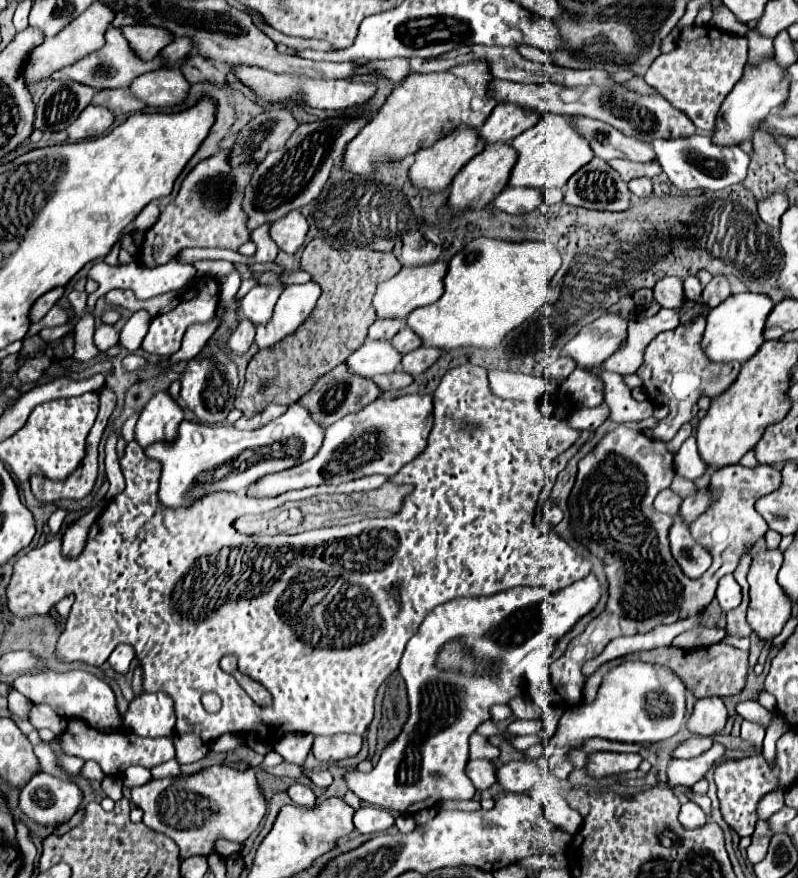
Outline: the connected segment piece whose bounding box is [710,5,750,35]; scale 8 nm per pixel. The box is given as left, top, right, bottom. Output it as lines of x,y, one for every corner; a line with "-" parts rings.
718,5
718,7
712,7
712,19
710,19
710,25
726,31
726,33
732,33
732,35
744,35
748,33
748,25
736,21
736,17
724,7
724,5

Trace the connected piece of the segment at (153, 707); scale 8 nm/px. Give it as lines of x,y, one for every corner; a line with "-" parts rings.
141,693
124,715
124,727
140,737
160,737
174,733
174,703
164,693

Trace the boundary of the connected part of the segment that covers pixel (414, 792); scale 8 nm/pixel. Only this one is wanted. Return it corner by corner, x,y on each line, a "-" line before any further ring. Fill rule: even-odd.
590,573
588,577
544,597
542,587
512,587
508,591
500,591
494,595
486,597
458,597
448,603
442,603
434,611
430,611
416,635
408,641
402,661
400,661
400,675
406,681
406,691
408,691
408,705
410,705
410,715
408,721
404,723
400,735
386,743
382,749
378,765
370,773
360,773
348,769
344,773
344,781
348,783
348,789
354,791
362,801
384,807
388,811
398,811
398,813
418,813
422,809
430,809
442,799
472,799
476,789
472,781
464,775
464,765
468,761
468,737
470,733
476,731
476,727
490,719
488,709
492,705
508,703
512,697
516,697
522,691
524,685
524,667
532,657
550,657
554,653
556,641
572,629
572,625
586,615
590,609
600,599
600,583
598,579
-
450,637
464,637
464,643
472,647
472,653
480,659
490,659
498,661
500,667
494,673
468,679
464,675
454,675
440,671
434,665
436,651
450,641
-
432,771
442,773
442,779
434,779

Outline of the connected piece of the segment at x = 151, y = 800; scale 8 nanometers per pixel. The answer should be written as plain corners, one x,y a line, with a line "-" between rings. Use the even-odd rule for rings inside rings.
212,765
194,775
180,775
180,777
166,777
166,779
152,779
146,785
132,787
132,801
136,807
144,811
144,825
156,833
170,837
180,847
180,857
192,855
210,855
216,847
218,839
226,839
232,843
244,843
262,823
266,815
266,795
256,779
256,767
246,771
238,771
226,765

